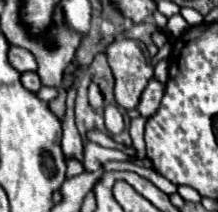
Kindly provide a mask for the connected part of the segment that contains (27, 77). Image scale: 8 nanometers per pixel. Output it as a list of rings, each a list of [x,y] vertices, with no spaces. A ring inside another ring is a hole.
[[[22,73],[22,75],[20,75],[20,81],[22,81],[22,85],[24,85],[28,91],[32,91],[32,93],[36,93],[36,91],[42,87],[42,83],[38,81],[38,75],[36,75],[36,73]]]

